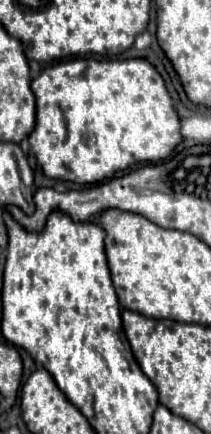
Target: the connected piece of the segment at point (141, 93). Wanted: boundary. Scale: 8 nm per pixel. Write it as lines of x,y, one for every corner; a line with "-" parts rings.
74,58
68,62
60,62
60,64
52,64
46,66
42,70
42,74
32,80
32,92
36,96
36,128
34,132
28,136
30,140
30,154
36,156
38,164
42,166
44,174
48,178
60,178
60,180
68,180
68,182
76,182
76,184
100,184
108,178
112,178
116,172
122,172
130,166
140,166
140,164
156,164
166,160
174,148
184,140
180,134
180,116
174,108
174,102
170,98
170,92
164,84
164,78
158,74
158,70
144,58
130,58
130,60
94,60
94,58

